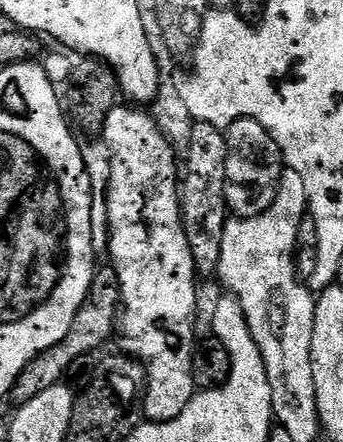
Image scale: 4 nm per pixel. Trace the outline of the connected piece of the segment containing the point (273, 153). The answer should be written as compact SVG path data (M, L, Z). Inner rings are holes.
M243 117L226 128L227 158L225 159L225 199L227 208L237 217L256 217L277 199L283 178L284 163L281 151L265 127L253 118Z

